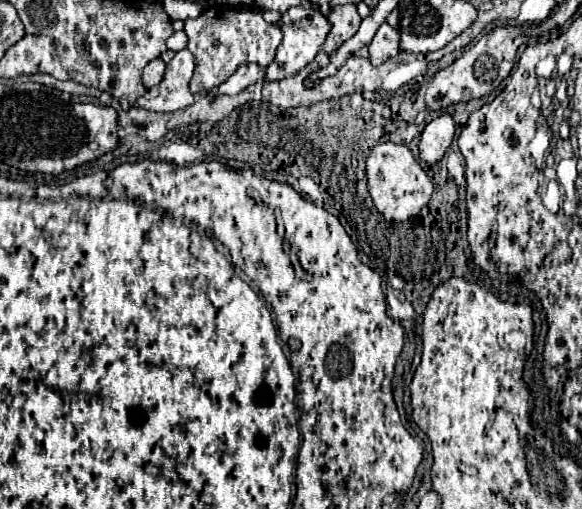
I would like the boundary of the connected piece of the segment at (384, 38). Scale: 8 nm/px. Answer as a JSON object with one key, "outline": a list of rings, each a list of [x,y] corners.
{"outline":[[[387,22],[381,24],[381,28],[377,30],[373,42],[369,44],[369,60],[373,66],[383,64],[385,60],[393,58],[399,54],[399,32],[395,28],[391,28]]]}

